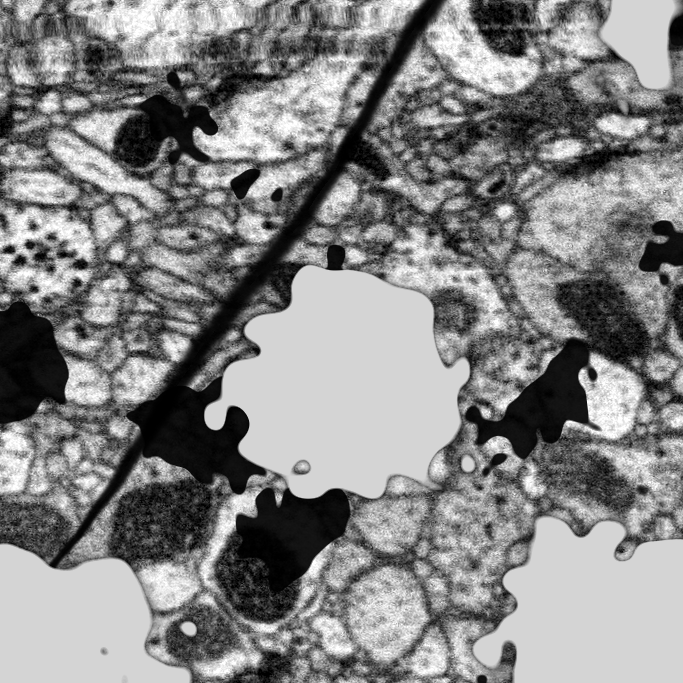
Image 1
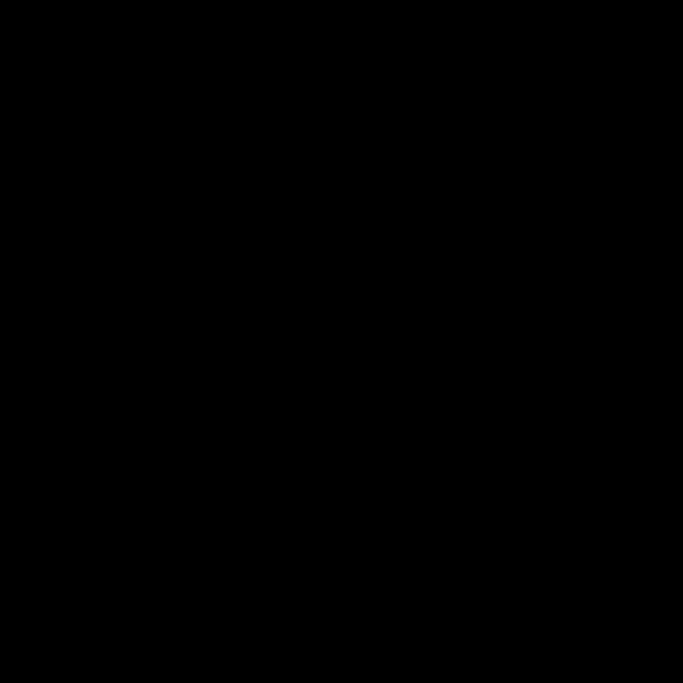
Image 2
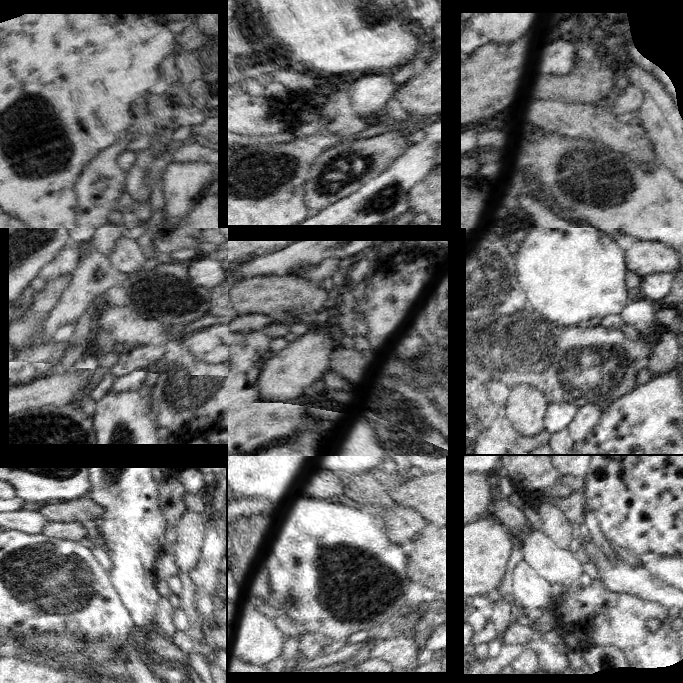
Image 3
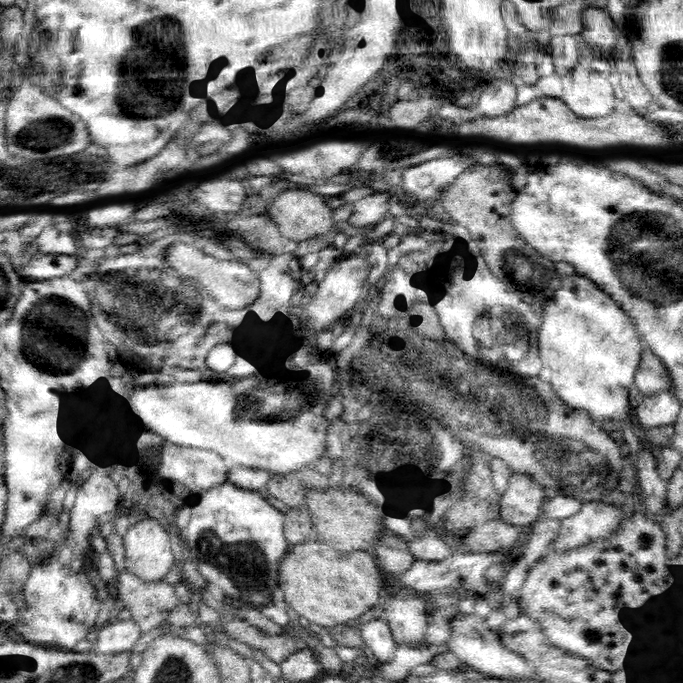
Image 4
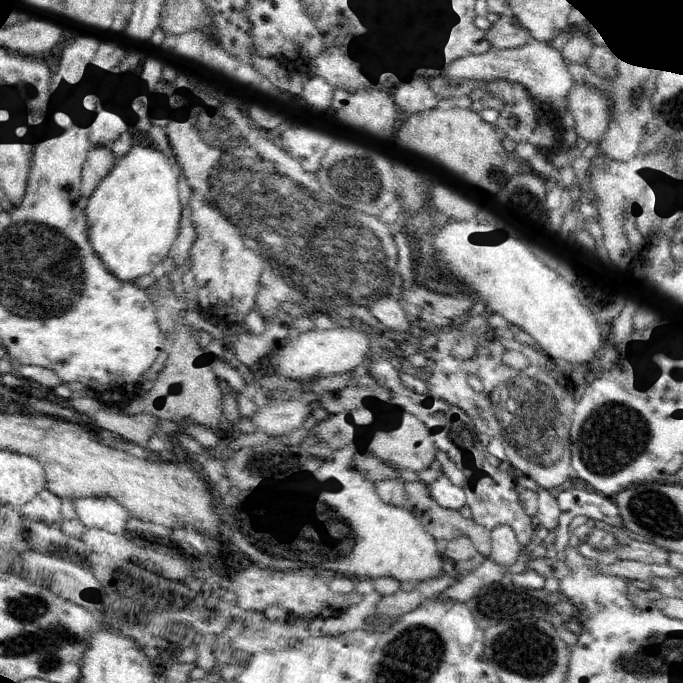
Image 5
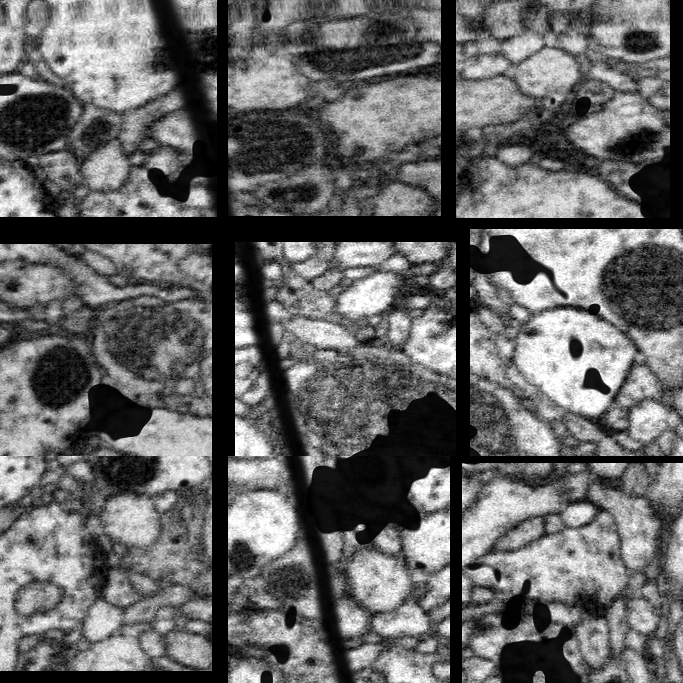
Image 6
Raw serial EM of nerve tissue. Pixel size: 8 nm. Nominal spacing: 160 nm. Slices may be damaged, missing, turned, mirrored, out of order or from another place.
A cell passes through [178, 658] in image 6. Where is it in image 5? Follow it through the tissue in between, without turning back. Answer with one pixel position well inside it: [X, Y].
[591, 119]

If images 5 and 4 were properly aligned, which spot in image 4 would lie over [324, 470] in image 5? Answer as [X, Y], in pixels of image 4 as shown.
[331, 163]

